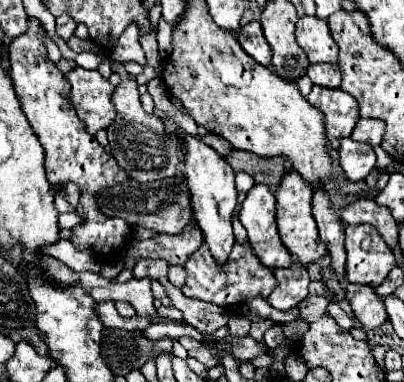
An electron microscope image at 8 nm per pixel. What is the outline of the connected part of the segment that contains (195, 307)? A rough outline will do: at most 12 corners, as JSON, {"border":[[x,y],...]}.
{"border":[[170,282],[164,286],[182,320],[214,334],[228,324],[224,308],[186,298]]}

